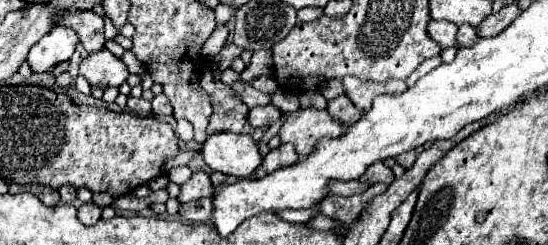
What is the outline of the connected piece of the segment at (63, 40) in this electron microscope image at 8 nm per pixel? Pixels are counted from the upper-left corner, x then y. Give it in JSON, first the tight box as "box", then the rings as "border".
{"box":[28,24,78,72],"border":[[[54,24],[46,36],[42,36],[28,52],[28,64],[34,72],[46,72],[56,64],[70,60],[78,44],[78,34],[72,28]]]}

